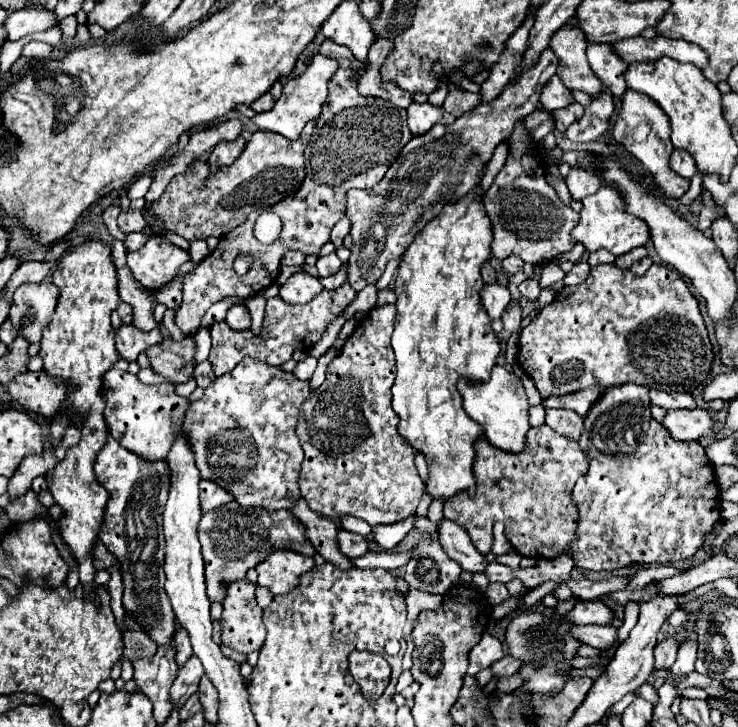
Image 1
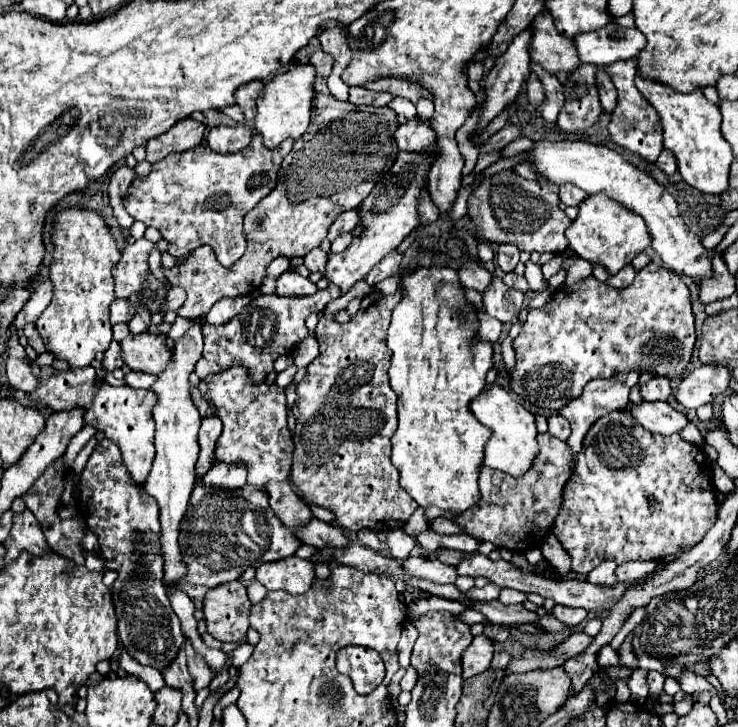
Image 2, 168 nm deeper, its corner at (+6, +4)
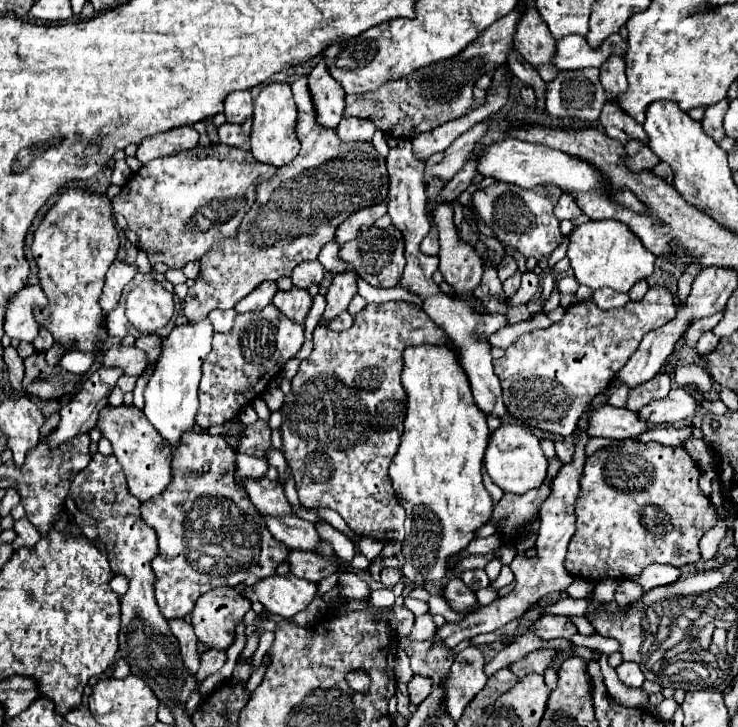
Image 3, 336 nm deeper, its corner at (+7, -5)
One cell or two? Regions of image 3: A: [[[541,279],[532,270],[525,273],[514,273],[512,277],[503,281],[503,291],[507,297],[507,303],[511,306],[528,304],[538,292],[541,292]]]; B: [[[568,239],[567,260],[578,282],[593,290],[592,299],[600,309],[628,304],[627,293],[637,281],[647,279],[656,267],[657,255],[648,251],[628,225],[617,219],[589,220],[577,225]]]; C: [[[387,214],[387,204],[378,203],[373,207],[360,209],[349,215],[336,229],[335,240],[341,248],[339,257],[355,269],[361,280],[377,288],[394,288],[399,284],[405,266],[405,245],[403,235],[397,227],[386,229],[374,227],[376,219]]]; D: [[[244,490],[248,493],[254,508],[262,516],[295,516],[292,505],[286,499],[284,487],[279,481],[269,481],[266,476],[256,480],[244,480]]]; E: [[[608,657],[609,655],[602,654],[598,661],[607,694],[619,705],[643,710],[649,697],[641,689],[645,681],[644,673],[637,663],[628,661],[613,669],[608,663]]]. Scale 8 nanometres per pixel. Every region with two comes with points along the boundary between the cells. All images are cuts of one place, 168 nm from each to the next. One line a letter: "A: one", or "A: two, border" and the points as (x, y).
A: two, border (521, 273), (517, 291), (507, 298)
B: two, border (593, 290), (610, 287), (616, 291), (626, 292)
C: two, border (372, 226), (360, 232), (351, 240), (347, 240), (340, 247)
D: one
E: two, border (615, 669), (614, 672), (624, 684), (640, 688)

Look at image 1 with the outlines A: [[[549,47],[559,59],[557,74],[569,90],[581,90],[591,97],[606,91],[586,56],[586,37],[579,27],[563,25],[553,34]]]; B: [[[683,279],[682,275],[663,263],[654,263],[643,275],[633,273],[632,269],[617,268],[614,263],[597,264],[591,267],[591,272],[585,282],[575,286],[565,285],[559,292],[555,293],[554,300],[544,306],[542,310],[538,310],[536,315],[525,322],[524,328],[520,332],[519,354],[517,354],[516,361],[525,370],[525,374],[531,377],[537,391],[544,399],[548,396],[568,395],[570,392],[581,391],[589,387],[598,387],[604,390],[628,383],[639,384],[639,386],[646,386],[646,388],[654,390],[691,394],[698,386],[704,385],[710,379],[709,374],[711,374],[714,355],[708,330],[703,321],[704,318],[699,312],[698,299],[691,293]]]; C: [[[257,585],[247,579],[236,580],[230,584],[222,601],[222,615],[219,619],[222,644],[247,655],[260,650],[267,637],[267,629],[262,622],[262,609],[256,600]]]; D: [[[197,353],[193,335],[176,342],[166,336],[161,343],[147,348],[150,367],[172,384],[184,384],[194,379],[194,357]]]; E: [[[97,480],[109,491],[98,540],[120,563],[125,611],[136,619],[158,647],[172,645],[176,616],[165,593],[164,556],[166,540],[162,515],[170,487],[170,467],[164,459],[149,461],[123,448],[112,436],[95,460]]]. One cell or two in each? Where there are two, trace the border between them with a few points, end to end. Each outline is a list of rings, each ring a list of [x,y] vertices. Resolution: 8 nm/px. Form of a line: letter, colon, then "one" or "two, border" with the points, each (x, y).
A: one
B: one
C: one
D: one
E: one

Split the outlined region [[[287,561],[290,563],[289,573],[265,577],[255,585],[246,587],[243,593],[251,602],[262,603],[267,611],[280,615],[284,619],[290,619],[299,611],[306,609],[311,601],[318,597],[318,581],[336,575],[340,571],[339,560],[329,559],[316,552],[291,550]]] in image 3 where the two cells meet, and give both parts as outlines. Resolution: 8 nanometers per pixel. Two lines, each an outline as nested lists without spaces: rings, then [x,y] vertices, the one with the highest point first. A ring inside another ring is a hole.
[[[291,550],[289,557],[290,572],[301,579],[322,581],[340,571],[339,560],[329,559],[316,552]]]
[[[291,572],[270,575],[245,589],[243,595],[247,599],[262,603],[267,611],[284,619],[294,617],[318,597],[318,583],[295,577]]]

